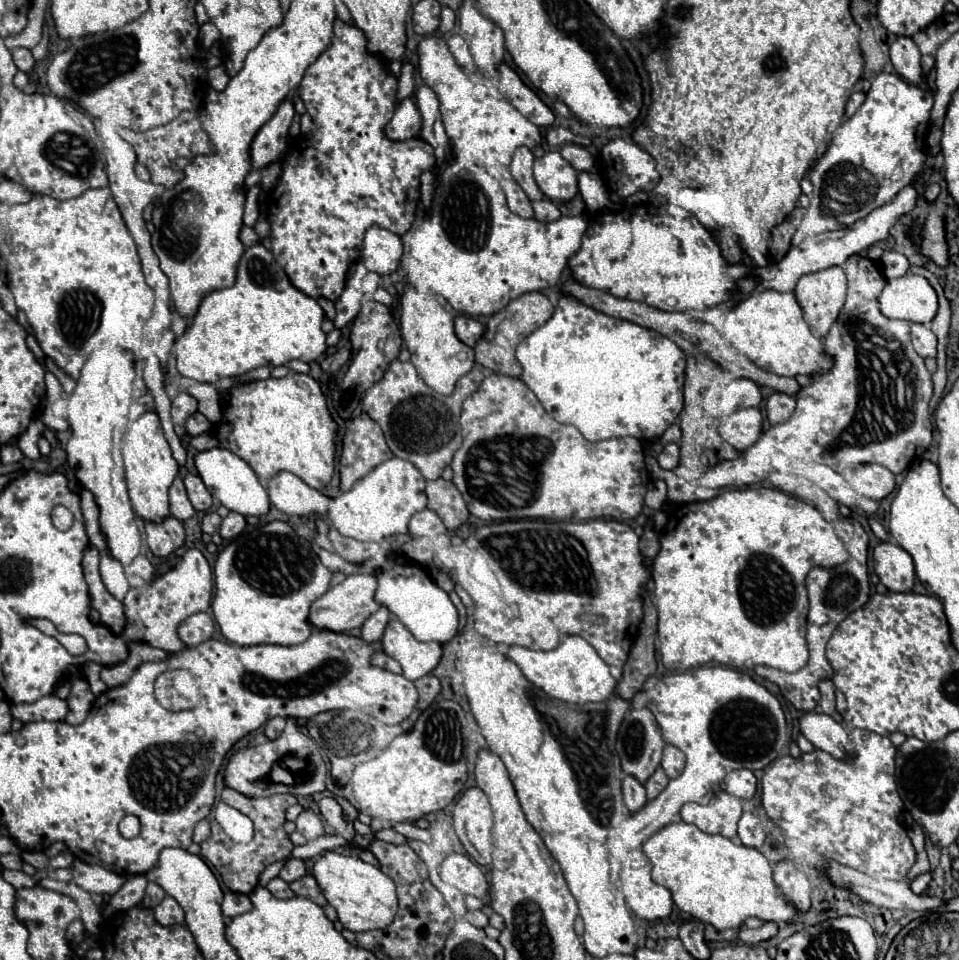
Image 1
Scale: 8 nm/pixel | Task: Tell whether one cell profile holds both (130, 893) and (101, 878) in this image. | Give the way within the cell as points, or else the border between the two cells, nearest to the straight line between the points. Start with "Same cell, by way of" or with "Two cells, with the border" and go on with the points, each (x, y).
Two cells, with the border (111, 898), (124, 886), (125, 878)

